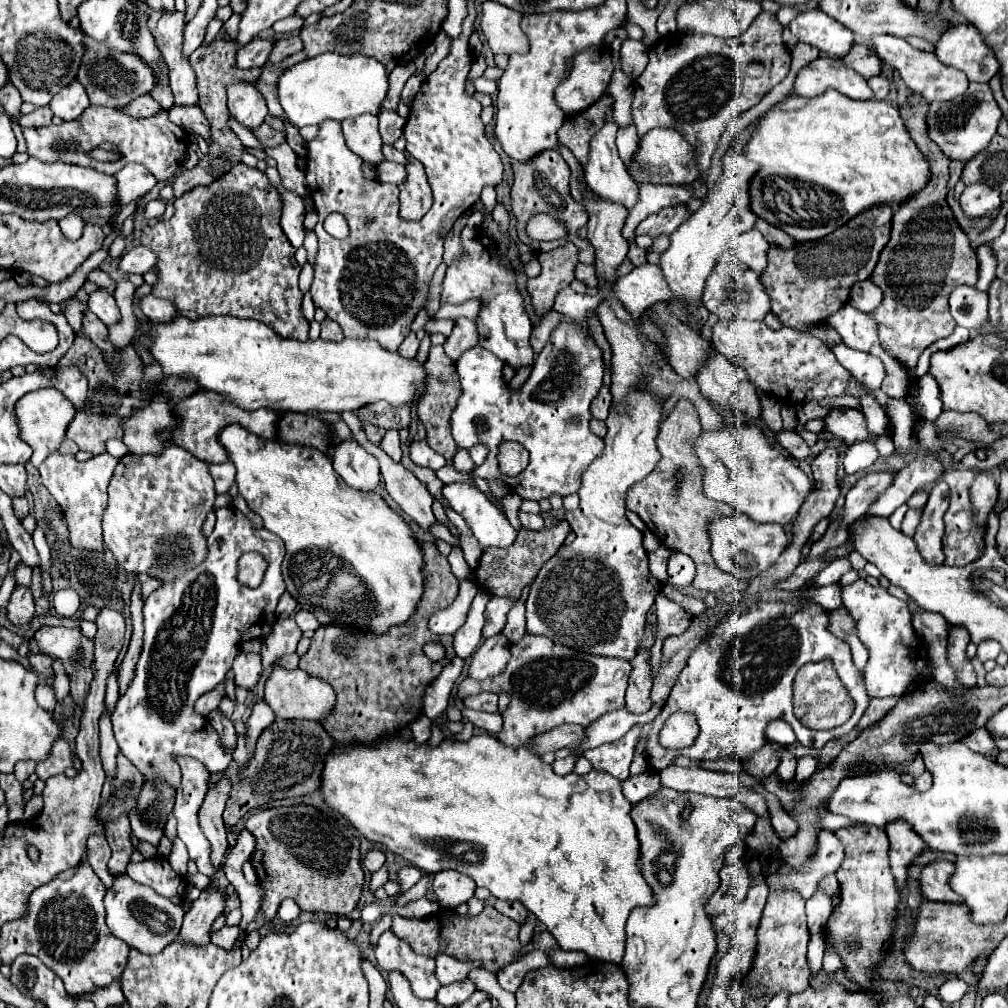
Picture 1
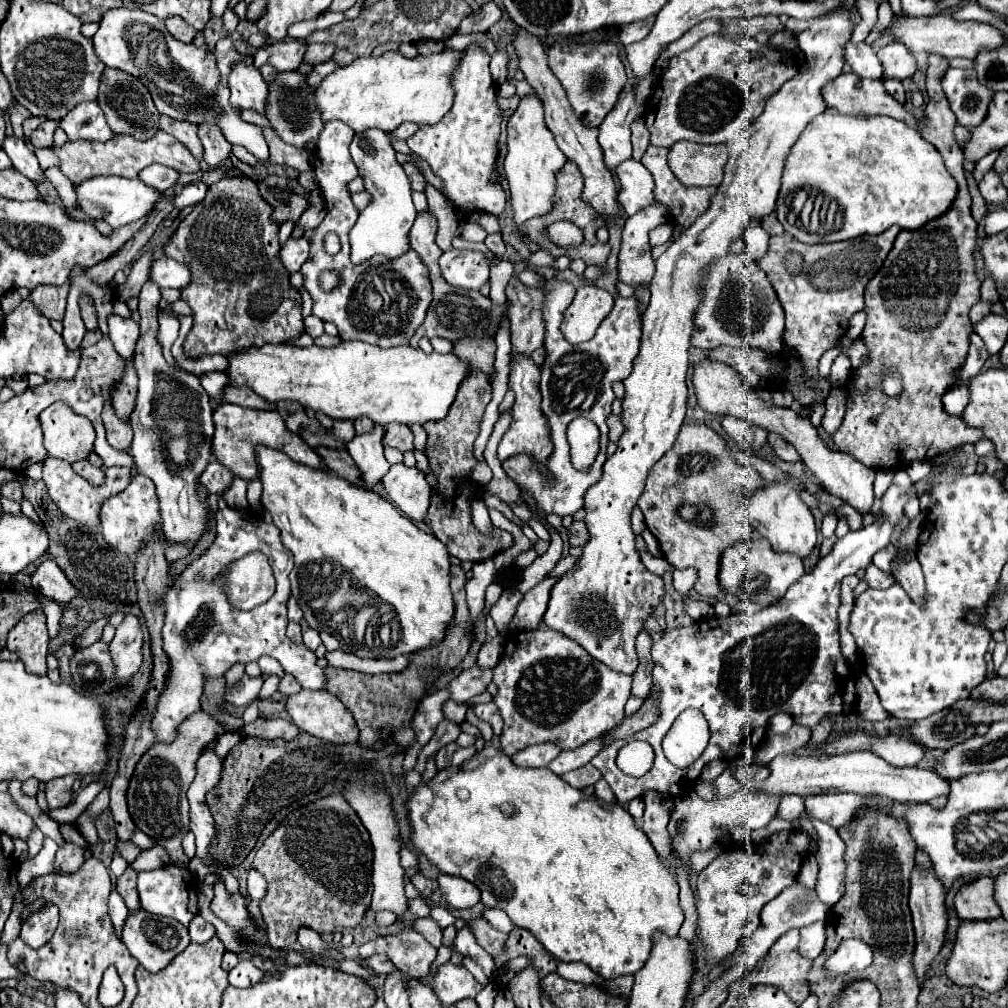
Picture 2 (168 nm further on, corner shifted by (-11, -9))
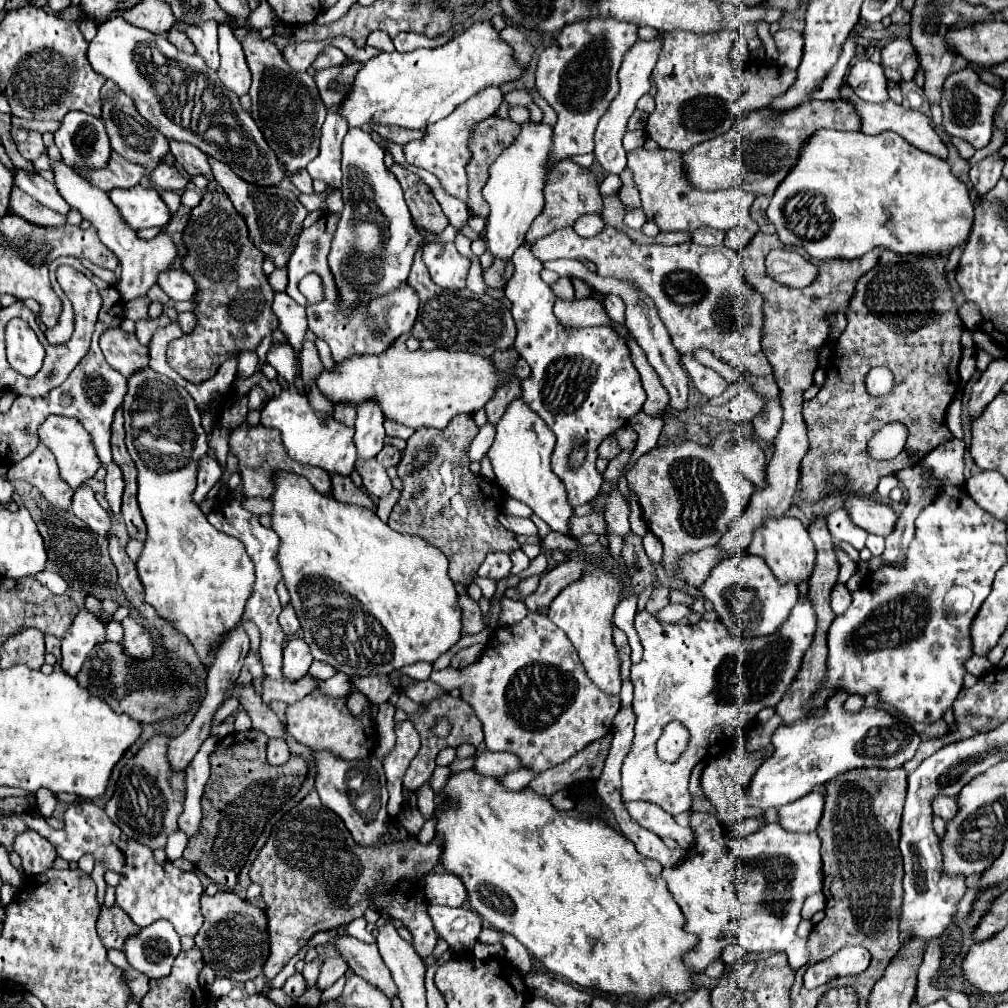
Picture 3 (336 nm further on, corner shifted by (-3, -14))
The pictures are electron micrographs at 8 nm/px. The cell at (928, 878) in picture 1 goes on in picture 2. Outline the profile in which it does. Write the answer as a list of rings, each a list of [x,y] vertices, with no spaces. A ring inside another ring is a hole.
[[[978,877],[976,881],[962,885],[954,901],[956,901],[958,917],[964,921],[986,921],[1002,915],[994,899],[992,877]]]

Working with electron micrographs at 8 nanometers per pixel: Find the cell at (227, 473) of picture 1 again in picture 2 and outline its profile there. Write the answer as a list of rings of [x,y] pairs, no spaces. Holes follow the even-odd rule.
[[[216,459],[210,461],[208,469],[200,477],[200,481],[208,493],[224,493],[230,487],[232,479],[234,479],[234,475],[230,473],[230,469],[224,467],[222,463],[218,463]]]

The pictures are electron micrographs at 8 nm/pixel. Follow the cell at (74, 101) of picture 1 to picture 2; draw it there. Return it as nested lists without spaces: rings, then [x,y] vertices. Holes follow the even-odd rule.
[[[86,101],[76,105],[62,121],[60,127],[66,131],[68,141],[108,141],[114,137],[112,129],[106,123],[104,111],[96,101]]]

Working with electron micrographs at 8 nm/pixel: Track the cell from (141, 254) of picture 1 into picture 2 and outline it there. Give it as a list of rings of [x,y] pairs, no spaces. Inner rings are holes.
[[[170,257],[156,259],[150,269],[150,279],[158,287],[170,287],[170,289],[184,289],[192,281],[192,273],[184,263],[178,263]]]

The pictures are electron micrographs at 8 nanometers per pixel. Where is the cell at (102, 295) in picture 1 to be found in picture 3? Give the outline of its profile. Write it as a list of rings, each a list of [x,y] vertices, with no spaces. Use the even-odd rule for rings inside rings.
[[[122,328],[106,330],[100,338],[100,348],[108,364],[126,378],[148,366],[148,348],[142,346],[134,334],[124,332]]]

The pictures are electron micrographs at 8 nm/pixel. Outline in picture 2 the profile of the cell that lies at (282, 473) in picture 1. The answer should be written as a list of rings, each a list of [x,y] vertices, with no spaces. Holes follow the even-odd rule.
[[[260,445],[256,453],[260,481],[264,485],[262,505],[270,511],[274,525],[280,529],[282,543],[294,559],[294,569],[290,573],[292,595],[304,611],[308,627],[320,633],[326,651],[340,649],[362,659],[394,659],[396,655],[410,655],[440,643],[454,617],[448,549],[434,535],[418,529],[390,501],[376,493],[364,491],[332,471],[316,471],[296,463],[282,451]],[[346,605],[356,607],[348,609],[348,617],[354,617],[364,605],[370,607],[370,619],[364,621],[366,633],[356,633],[356,619],[354,625],[338,625],[334,621],[336,613]]]

